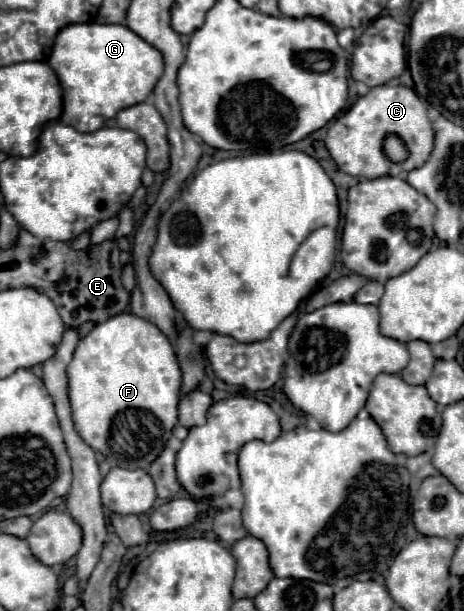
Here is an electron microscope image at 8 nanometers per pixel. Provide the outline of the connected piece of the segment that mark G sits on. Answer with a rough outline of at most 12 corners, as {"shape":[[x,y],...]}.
{"shape":[[70,24],[48,60],[62,122],[144,102],[162,54],[128,26]]}

